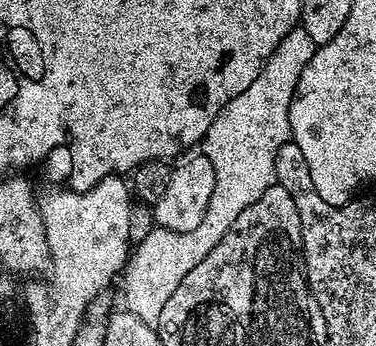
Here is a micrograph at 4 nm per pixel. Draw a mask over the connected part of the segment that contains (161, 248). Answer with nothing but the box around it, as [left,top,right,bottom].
[123,24,317,324]

